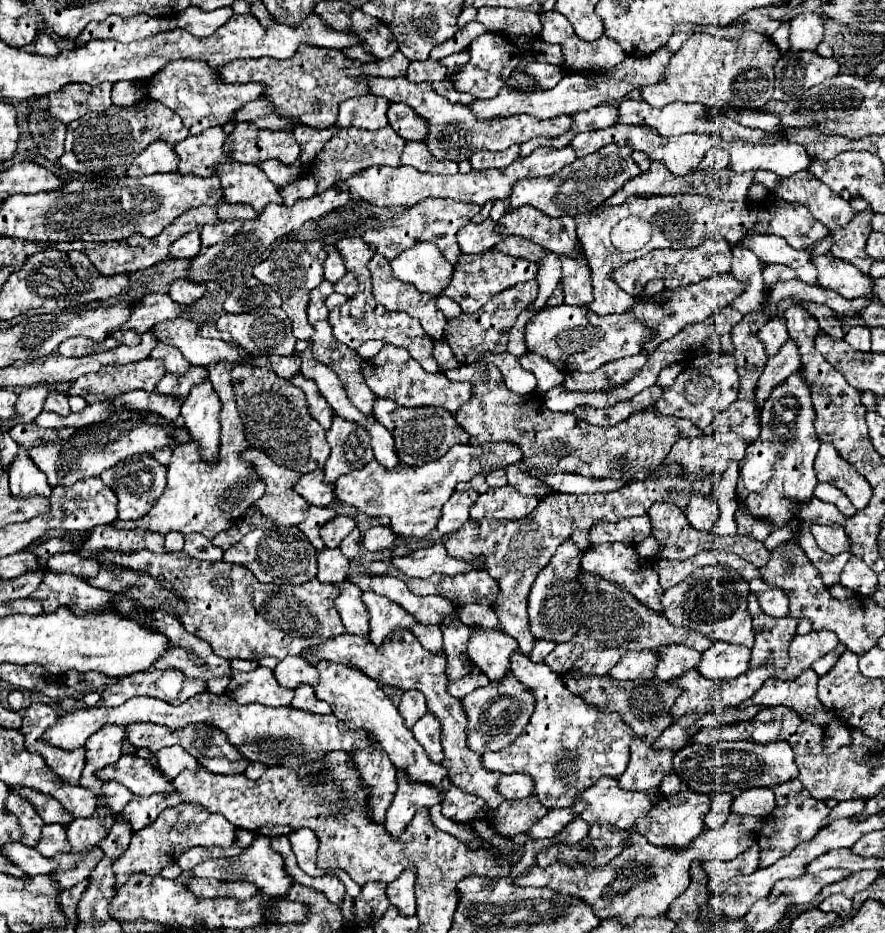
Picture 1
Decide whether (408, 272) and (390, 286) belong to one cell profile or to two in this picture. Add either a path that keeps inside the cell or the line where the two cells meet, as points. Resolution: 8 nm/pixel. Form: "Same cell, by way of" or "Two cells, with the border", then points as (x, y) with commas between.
Two cells, with the border (390, 263), (395, 278), (408, 282), (422, 293), (433, 294), (434, 297), (437, 297)

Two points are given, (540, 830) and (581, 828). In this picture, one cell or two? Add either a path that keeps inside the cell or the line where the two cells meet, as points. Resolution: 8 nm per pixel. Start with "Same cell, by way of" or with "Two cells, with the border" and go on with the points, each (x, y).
Two cells, with the border (556, 840), (558, 837), (560, 837), (562, 833), (564, 833), (566, 829), (568, 829), (571, 823), (579, 816)

